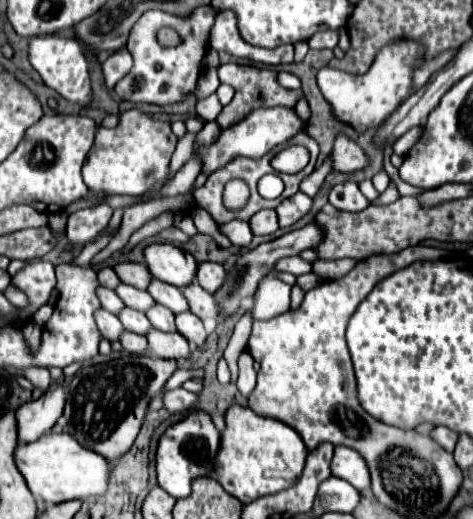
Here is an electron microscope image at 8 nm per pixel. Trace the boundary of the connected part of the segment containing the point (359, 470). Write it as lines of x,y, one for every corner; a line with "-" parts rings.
348,446
334,448
330,470
332,470
332,476
338,476
350,482
356,490
370,488
370,476
368,476
368,466
364,464
364,458

